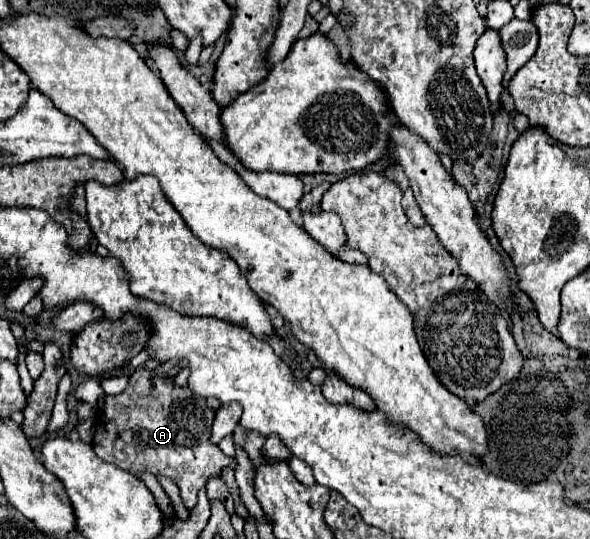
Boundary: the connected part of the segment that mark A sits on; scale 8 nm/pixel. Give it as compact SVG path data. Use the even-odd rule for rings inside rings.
M135 370L135 374L129 380L129 388L117 396L105 398L105 408L97 416L97 430L93 438L93 450L97 456L105 462L111 462L135 476L141 476L145 472L155 476L167 476L171 478L181 492L181 500L187 510L191 510L197 504L197 494L201 488L205 488L209 478L221 476L221 470L231 466L235 468L237 462L229 456L225 456L219 446L209 442L211 434L211 422L213 412L207 408L205 398L195 396L189 388L175 388L173 382L163 382L163 378L155 378L155 384L151 386L151 372L149 370Z

